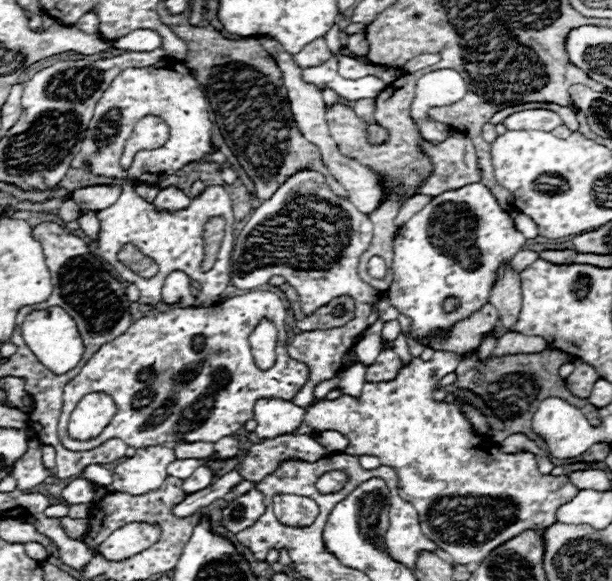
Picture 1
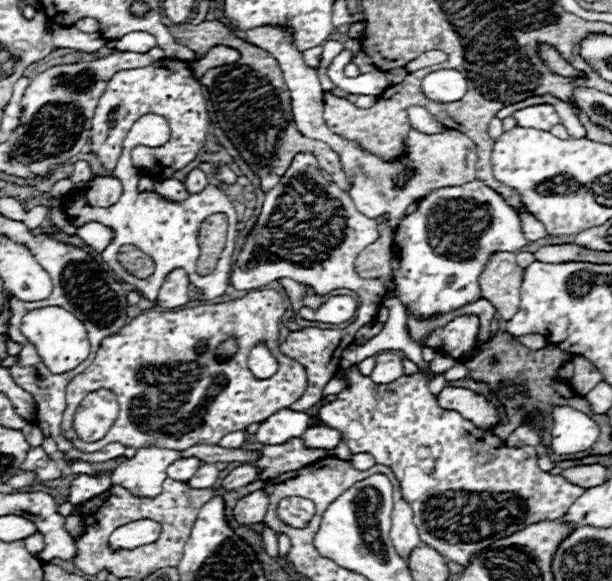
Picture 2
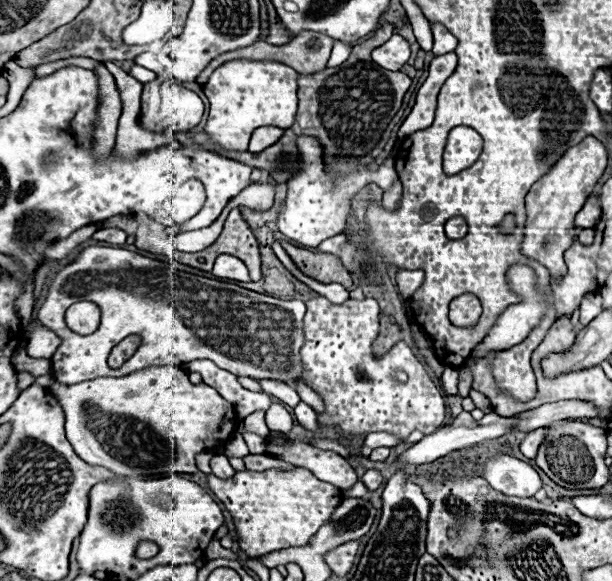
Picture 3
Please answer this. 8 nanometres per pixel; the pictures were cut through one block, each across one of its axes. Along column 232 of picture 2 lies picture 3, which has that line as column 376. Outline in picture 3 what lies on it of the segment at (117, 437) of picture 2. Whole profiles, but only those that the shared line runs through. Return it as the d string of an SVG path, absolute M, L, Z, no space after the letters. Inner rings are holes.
M326 298L306 302L304 332L306 344L302 348L304 378L322 398L326 412L318 414L322 426L340 426L346 434L392 432L406 438L414 428L432 434L444 420L444 396L426 372L426 366L412 354L412 350L398 342L382 358L376 358L372 344L378 336L380 308L374 298L346 300L336 306ZM394 370L406 370L408 382L400 384L392 378Z

